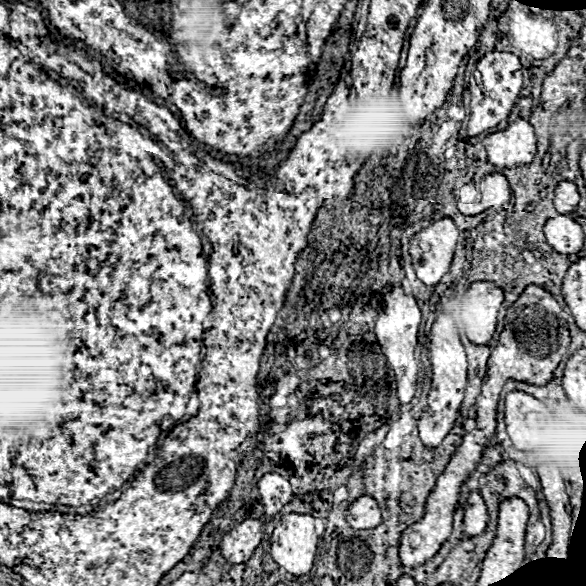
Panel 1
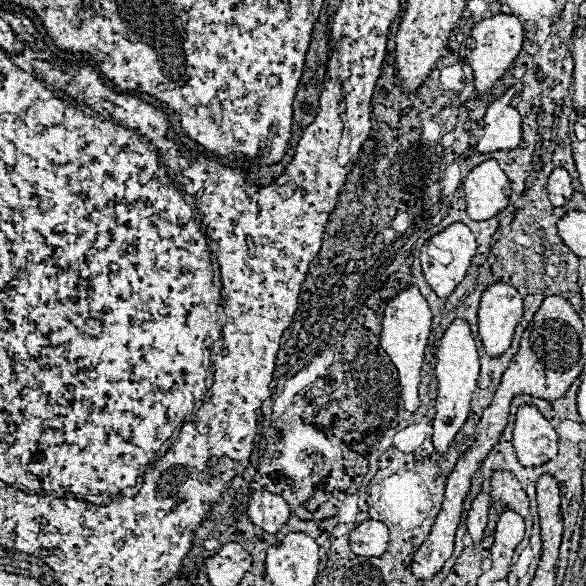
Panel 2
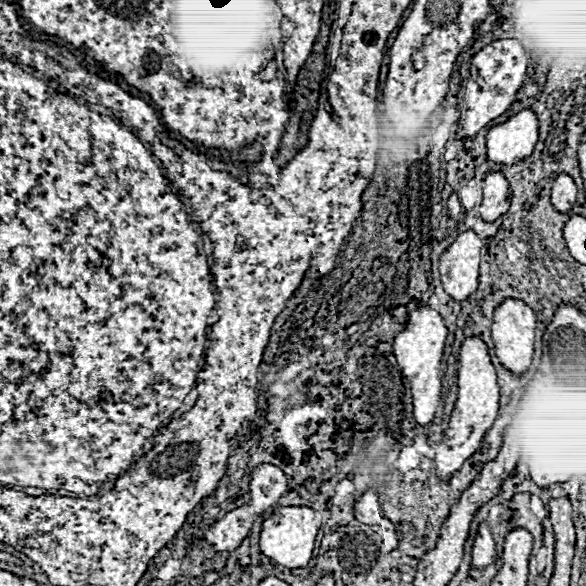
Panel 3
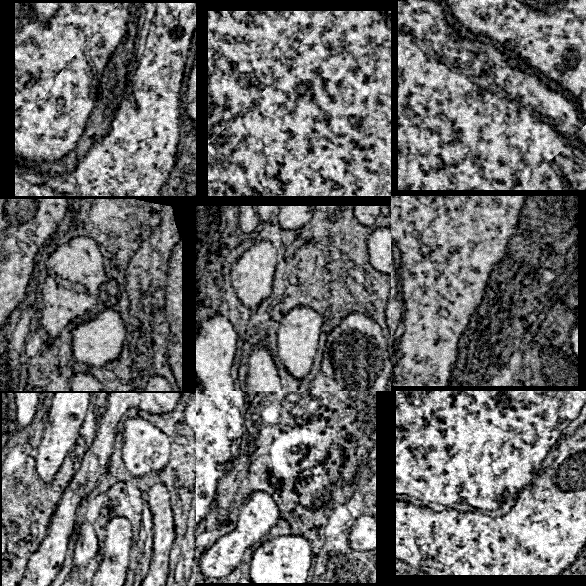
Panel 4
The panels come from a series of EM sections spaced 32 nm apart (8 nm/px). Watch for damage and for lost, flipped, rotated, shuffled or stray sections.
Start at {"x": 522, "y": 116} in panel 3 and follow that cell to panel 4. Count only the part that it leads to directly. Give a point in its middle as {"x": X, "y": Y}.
{"x": 97, "y": 342}

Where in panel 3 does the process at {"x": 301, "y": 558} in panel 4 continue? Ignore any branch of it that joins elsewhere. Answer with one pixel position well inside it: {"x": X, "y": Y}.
{"x": 287, "y": 537}

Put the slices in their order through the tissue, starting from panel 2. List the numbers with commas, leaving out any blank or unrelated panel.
2, 1, 3, 4

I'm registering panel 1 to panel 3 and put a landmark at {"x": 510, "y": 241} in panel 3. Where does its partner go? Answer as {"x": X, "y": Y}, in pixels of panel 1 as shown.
{"x": 490, "y": 234}

